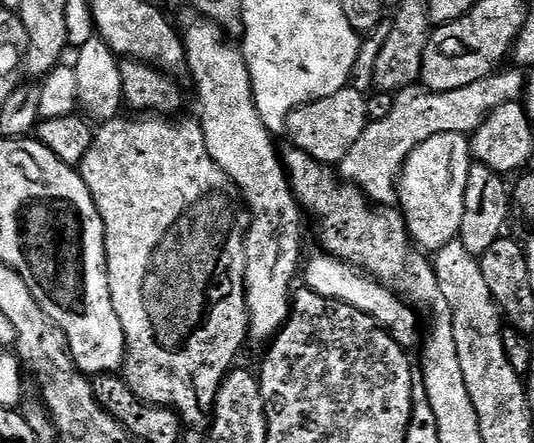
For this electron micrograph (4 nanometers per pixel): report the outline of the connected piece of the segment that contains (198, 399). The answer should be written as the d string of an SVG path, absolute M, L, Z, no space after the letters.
M118 115L113 120L98 124L93 133L93 142L89 144L79 172L85 185L91 191L95 207L101 216L105 232L105 274L109 276L109 302L113 304L113 313L118 317L125 337L125 360L123 379L129 390L140 401L161 408L170 408L178 414L186 425L204 426L207 421L200 408L203 401L212 402L213 394L222 378L229 372L244 339L247 339L249 317L245 303L244 290L241 288L244 278L243 254L244 238L242 230L237 227L237 197L231 192L229 176L215 164L205 151L205 140L198 122L168 121L165 115Z

